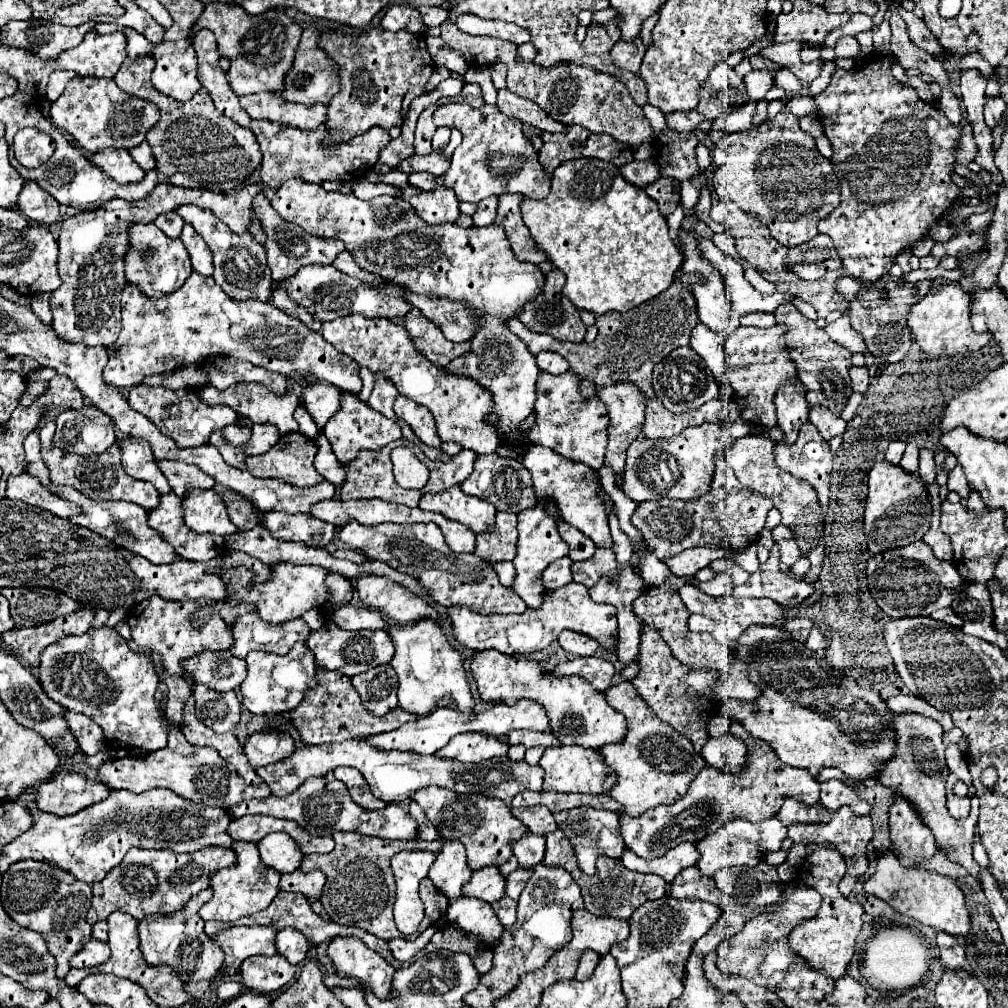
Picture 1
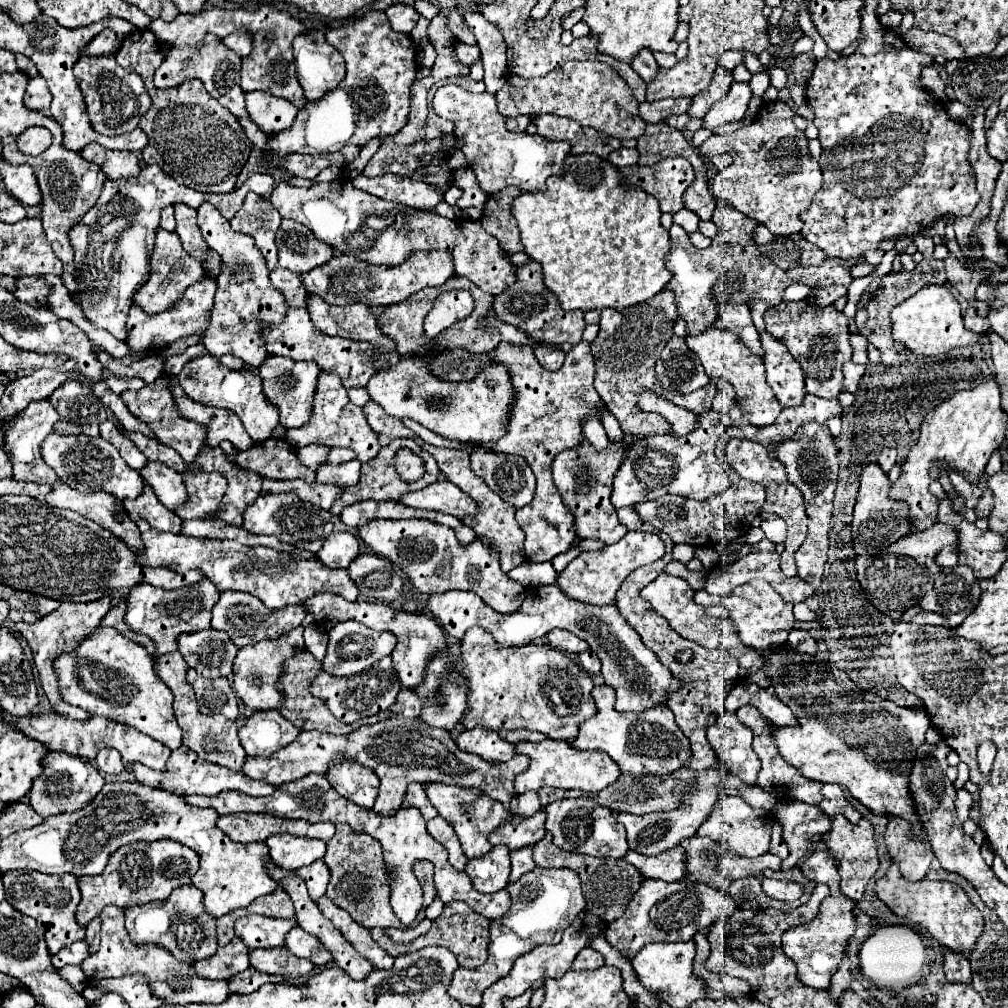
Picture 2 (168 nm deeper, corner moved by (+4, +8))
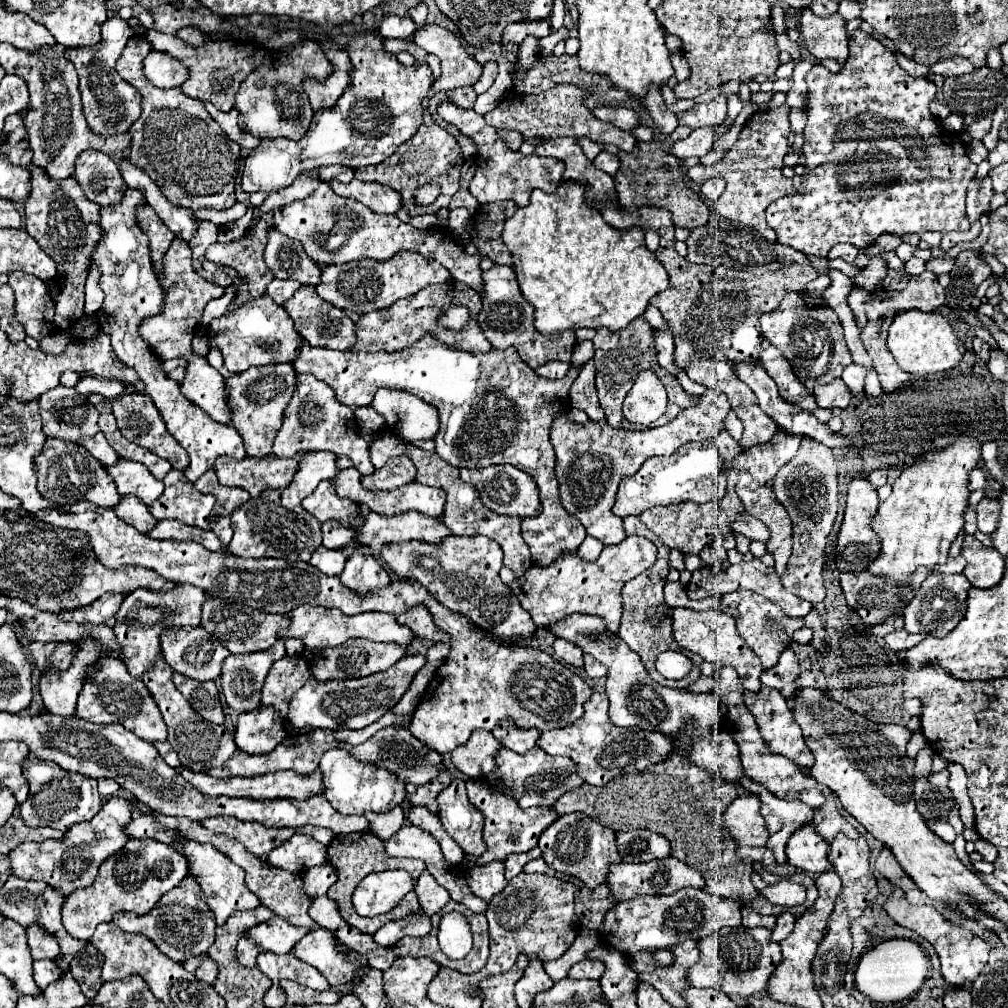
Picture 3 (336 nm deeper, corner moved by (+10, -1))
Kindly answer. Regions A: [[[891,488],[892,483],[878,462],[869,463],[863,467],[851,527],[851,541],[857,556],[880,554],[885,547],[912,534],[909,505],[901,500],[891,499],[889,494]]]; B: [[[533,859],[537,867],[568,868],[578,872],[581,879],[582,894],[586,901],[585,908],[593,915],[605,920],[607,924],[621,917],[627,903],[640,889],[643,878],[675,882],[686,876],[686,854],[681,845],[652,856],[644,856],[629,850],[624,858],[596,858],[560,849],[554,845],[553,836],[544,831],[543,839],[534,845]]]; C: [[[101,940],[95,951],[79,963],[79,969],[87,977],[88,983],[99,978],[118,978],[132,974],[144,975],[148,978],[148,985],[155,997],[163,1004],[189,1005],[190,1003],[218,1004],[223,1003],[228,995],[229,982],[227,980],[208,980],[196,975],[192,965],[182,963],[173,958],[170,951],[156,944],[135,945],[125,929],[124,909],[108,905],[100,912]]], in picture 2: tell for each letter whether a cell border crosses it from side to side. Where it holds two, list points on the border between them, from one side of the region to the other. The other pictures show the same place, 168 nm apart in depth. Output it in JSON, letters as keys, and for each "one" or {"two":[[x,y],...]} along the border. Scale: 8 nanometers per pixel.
{"A":"one","B":{"two":[[622,858],[629,862],[643,877]]},"C":"one"}

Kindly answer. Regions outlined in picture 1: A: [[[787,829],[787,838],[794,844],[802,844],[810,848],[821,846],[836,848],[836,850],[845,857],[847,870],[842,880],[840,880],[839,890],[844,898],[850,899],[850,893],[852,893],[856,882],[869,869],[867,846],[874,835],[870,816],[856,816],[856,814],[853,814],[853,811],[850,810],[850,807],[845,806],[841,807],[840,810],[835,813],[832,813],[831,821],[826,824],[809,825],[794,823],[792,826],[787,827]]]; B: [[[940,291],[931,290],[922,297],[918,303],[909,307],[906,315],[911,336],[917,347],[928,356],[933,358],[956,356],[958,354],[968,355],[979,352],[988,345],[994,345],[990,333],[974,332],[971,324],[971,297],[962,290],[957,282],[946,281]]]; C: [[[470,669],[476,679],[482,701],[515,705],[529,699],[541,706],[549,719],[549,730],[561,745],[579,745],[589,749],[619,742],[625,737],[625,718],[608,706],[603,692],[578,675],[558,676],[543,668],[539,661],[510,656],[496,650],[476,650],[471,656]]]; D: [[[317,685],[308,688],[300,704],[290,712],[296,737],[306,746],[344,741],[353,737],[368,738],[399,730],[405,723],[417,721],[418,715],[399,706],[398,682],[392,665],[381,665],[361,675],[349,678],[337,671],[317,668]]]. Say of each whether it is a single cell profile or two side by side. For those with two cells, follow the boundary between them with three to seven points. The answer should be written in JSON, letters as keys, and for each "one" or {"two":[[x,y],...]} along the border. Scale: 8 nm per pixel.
{"A":"one","B":"one","C":"one","D":{"two":[[351,678],[350,684],[356,691],[360,704],[369,713],[381,717],[398,706]]}}

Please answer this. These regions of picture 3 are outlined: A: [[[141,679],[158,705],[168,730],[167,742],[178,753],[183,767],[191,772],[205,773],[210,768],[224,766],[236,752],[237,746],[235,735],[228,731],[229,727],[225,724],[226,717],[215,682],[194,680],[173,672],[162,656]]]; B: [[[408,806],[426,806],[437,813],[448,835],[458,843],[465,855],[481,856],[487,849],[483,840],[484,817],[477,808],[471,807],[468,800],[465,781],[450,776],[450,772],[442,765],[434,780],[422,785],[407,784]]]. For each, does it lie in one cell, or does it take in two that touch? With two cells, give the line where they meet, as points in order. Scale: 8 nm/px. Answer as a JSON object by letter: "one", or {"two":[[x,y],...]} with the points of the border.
{"A":{"two":[[175,672],[172,675],[174,686],[189,705],[204,719],[218,724],[225,724]]},"B":{"two":[[453,779],[437,795],[437,812]]}}

